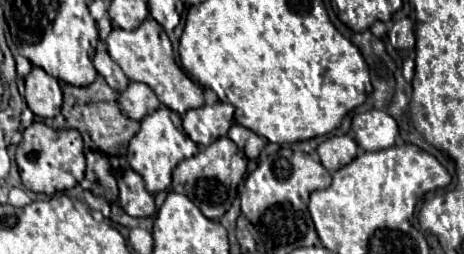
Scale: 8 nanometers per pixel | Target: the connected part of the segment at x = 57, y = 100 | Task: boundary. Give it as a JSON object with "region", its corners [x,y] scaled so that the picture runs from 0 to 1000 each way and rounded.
{"region":[[[69,264],[56,303],[56,406],[73,453],[99,469],[131,445],[134,350],[127,319],[95,287],[86,264]]]}

